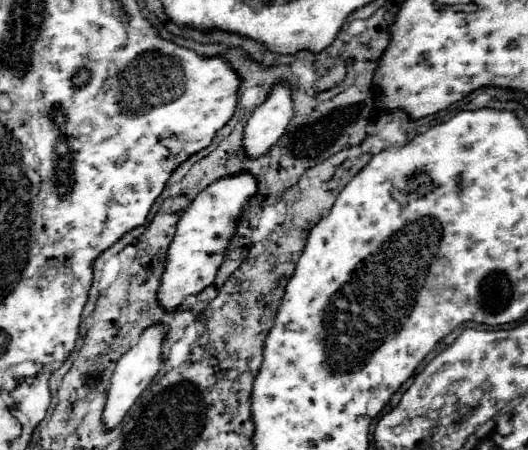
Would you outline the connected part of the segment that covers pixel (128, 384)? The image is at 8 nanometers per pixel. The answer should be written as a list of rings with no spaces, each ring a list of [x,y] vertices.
[[[153,323],[149,325],[135,347],[131,347],[117,363],[115,367],[115,373],[111,377],[111,387],[109,387],[109,399],[107,399],[107,405],[105,405],[105,411],[103,411],[103,423],[107,429],[113,429],[115,425],[121,423],[121,419],[127,415],[127,411],[133,407],[133,403],[137,401],[137,397],[149,387],[149,383],[153,381],[153,377],[159,373],[161,369],[161,347],[163,347],[163,341],[165,341],[165,325],[163,323]]]

